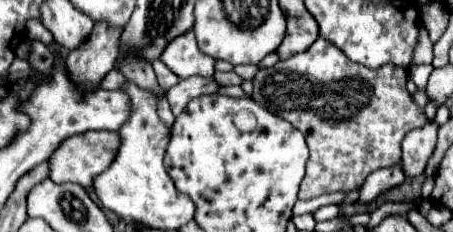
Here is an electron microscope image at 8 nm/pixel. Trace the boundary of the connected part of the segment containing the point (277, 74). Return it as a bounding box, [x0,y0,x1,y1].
[252,37,428,199]

